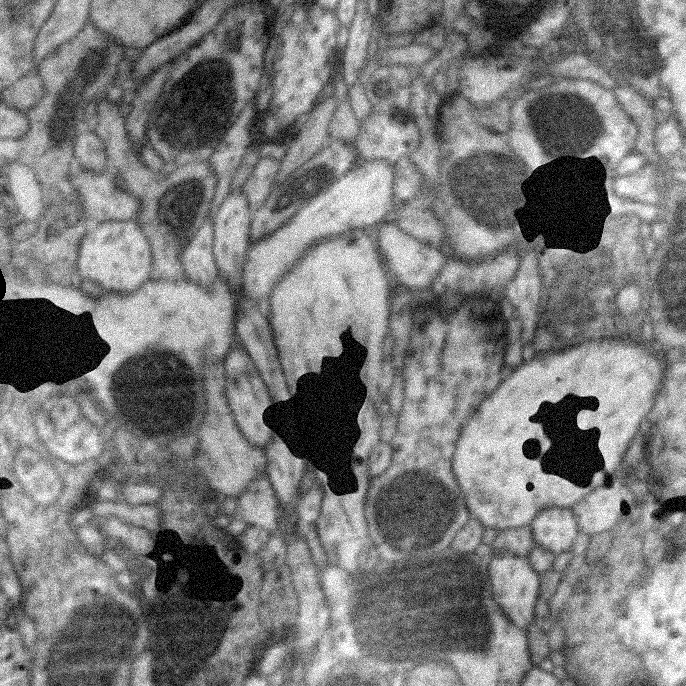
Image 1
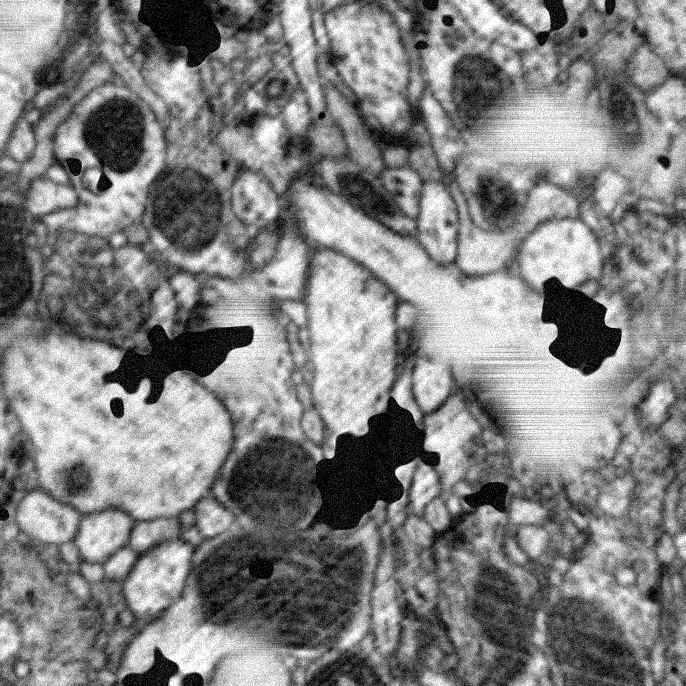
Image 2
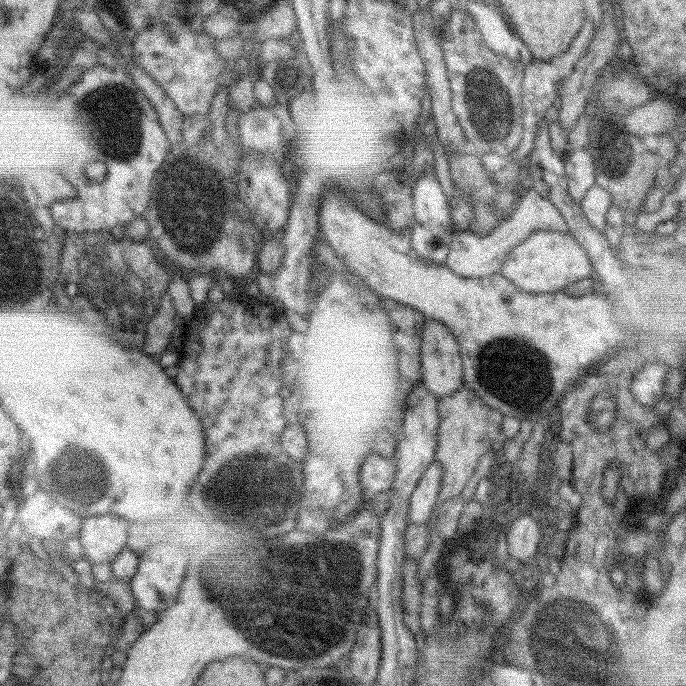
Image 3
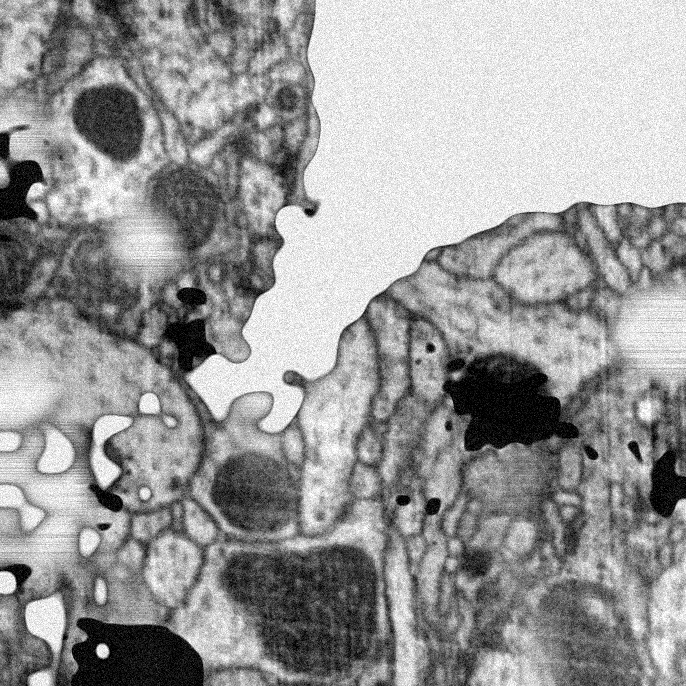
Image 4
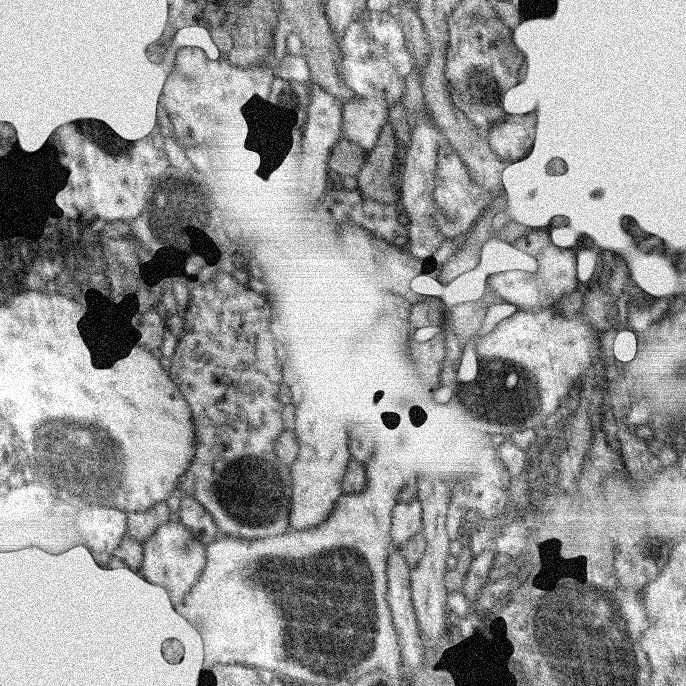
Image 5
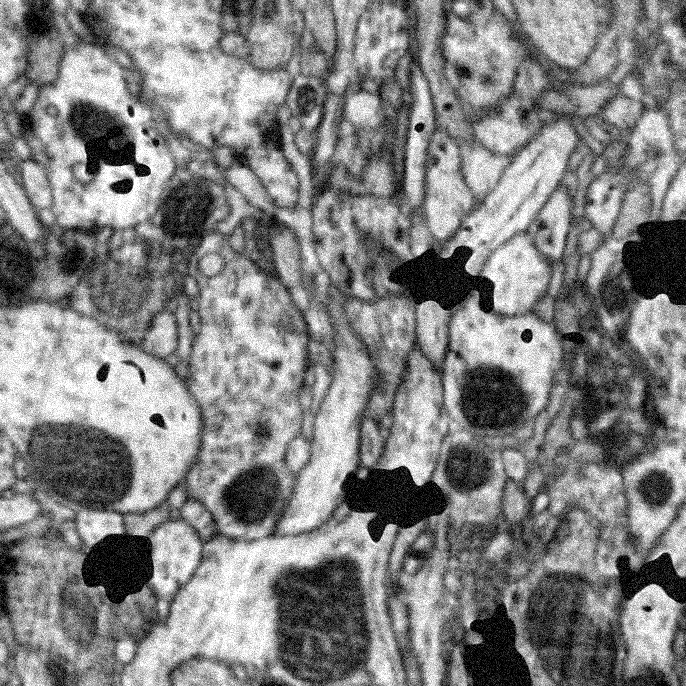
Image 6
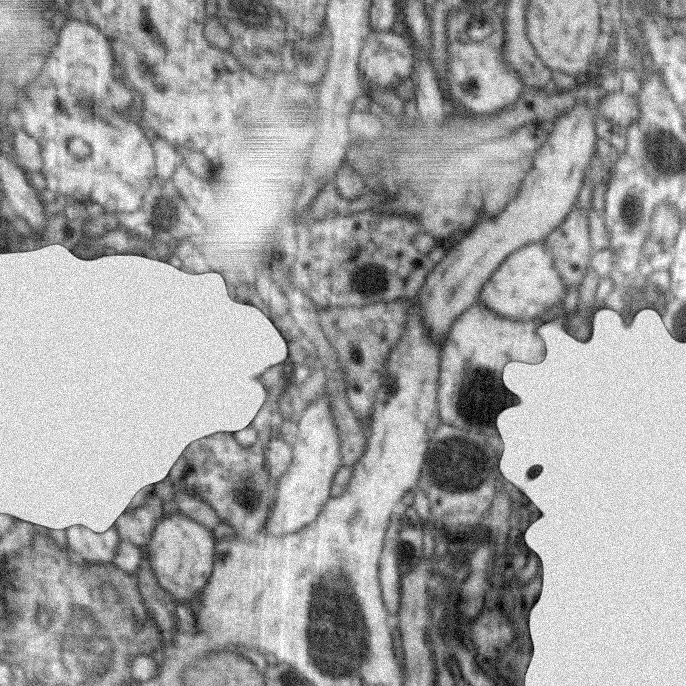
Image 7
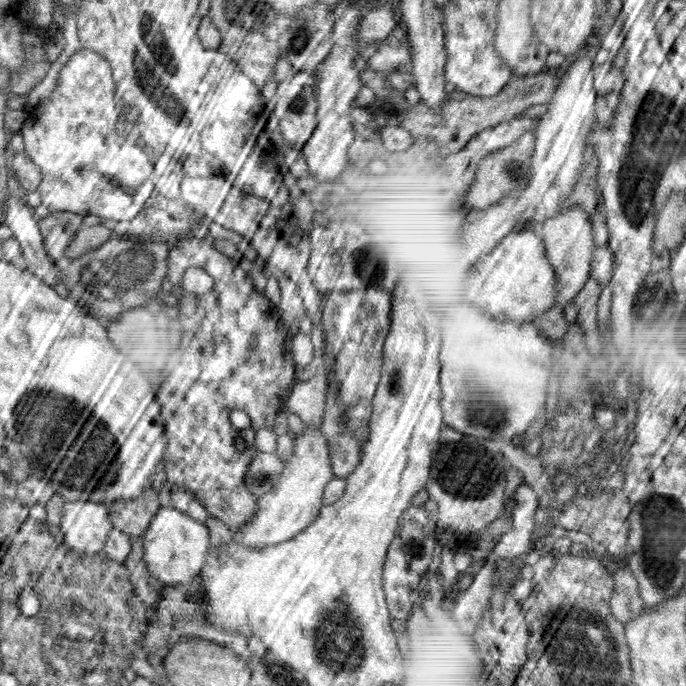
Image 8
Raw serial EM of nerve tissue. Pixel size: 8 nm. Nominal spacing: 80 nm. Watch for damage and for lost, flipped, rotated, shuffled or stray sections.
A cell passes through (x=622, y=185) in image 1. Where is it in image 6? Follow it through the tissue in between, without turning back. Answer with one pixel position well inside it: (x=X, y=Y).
(x=34, y=179)

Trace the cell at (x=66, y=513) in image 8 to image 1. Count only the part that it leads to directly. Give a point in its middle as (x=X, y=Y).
(x=554, y=530)

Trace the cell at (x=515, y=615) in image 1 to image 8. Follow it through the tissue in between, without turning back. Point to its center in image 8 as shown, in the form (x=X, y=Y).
(x=174, y=548)

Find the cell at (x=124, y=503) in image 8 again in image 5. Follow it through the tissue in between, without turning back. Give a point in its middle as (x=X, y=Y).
(x=143, y=526)

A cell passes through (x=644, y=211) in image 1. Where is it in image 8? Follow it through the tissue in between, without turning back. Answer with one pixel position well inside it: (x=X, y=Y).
(x=72, y=133)

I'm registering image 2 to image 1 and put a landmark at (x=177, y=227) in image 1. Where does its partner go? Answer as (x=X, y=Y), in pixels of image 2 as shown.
(x=499, y=225)

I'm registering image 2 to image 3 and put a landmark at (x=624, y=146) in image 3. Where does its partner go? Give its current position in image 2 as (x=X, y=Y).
(x=636, y=126)

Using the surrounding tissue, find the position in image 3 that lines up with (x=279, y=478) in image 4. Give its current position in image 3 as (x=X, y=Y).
(x=270, y=476)

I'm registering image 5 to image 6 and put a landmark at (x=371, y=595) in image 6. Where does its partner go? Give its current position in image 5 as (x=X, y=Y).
(x=376, y=589)

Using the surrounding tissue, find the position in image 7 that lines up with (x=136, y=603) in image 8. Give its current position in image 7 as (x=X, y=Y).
(x=148, y=612)

